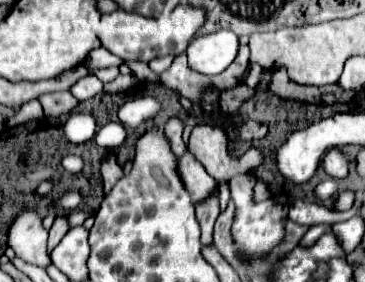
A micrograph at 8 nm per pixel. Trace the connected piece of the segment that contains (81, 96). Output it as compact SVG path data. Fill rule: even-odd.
M86 75L86 77L78 79L78 81L72 85L72 89L70 89L70 93L72 93L78 101L92 99L92 97L98 95L100 91L102 91L102 81L100 81L98 77L94 77L94 75Z

